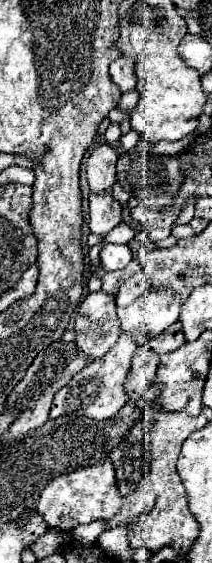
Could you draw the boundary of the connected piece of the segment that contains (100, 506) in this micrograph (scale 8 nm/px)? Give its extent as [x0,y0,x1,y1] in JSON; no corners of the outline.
[36,457,154,531]

